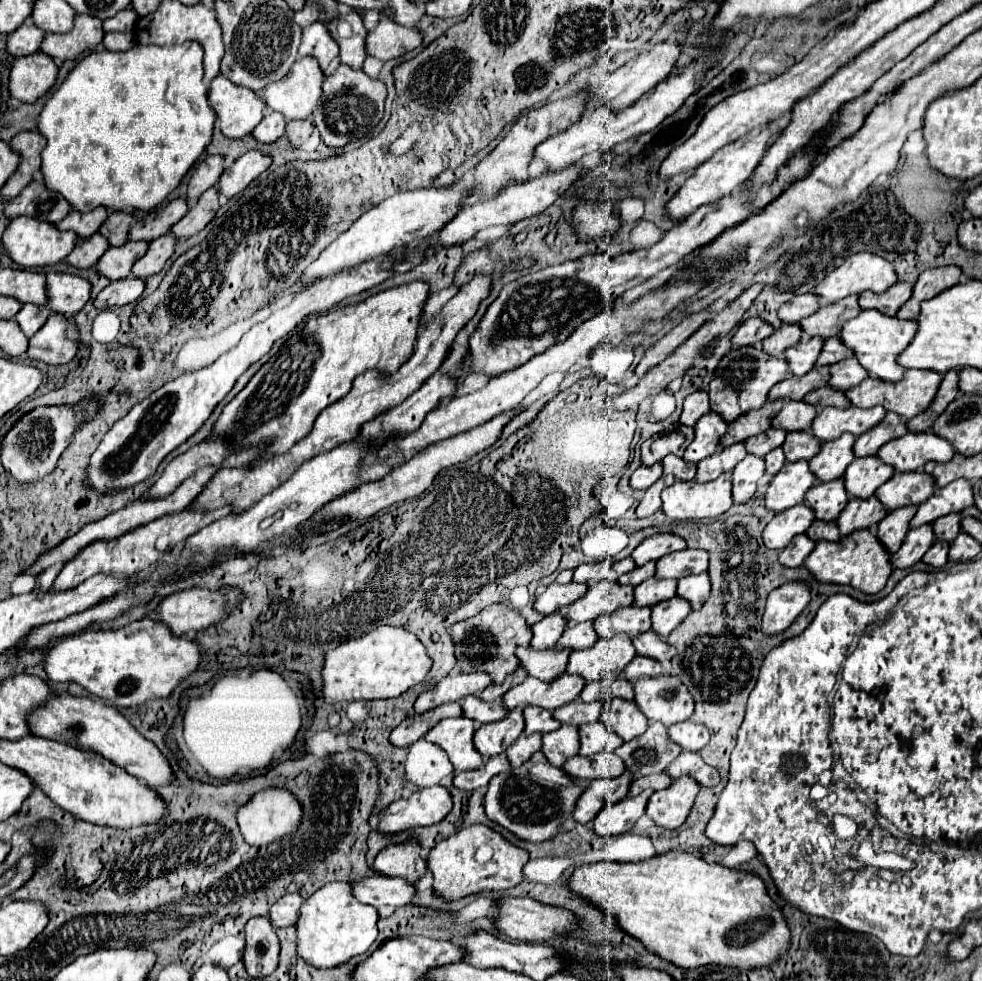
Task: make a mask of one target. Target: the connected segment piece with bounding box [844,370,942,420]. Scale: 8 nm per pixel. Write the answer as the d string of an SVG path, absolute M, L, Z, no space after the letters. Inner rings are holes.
M906 370L904 378L900 382L878 382L878 378L866 378L862 380L858 386L846 390L846 398L858 406L858 408L872 408L872 406L884 406L888 412L896 412L898 416L910 420L914 418L918 412L926 410L926 406L930 406L930 402L934 400L934 394L938 392L938 386L942 382L940 374L930 374L926 370Z

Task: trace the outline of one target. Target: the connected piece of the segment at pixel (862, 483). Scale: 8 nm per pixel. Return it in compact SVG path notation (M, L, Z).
M856 458L844 472L844 488L850 498L868 500L888 478L888 466L882 466L878 458Z

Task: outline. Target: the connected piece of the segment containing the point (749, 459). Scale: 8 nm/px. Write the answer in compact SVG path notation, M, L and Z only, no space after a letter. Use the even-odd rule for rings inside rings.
M748 454L732 470L732 498L734 504L746 504L756 492L756 482L764 476L764 460Z

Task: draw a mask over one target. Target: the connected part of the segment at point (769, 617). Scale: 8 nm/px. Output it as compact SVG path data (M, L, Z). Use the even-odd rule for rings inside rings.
M802 582L784 584L772 590L762 616L762 632L766 636L776 636L784 632L808 606L808 602L810 602L810 592L808 586Z

